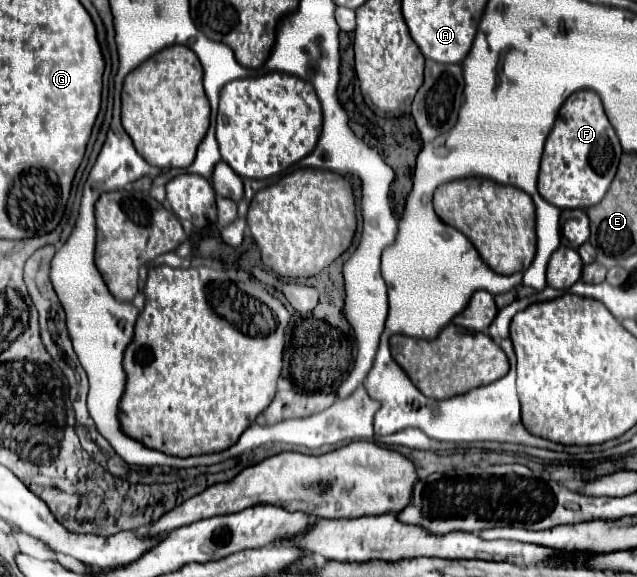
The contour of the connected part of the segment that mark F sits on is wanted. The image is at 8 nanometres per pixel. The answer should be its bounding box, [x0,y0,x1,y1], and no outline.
[537,91,621,209]

